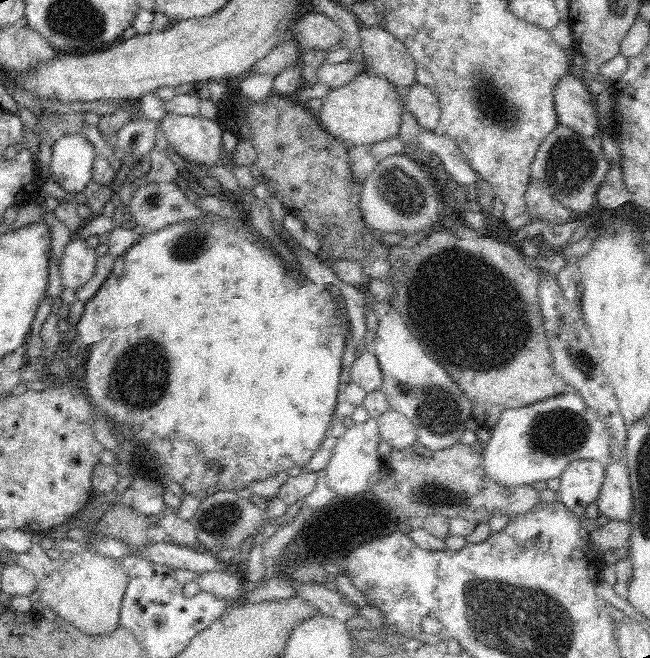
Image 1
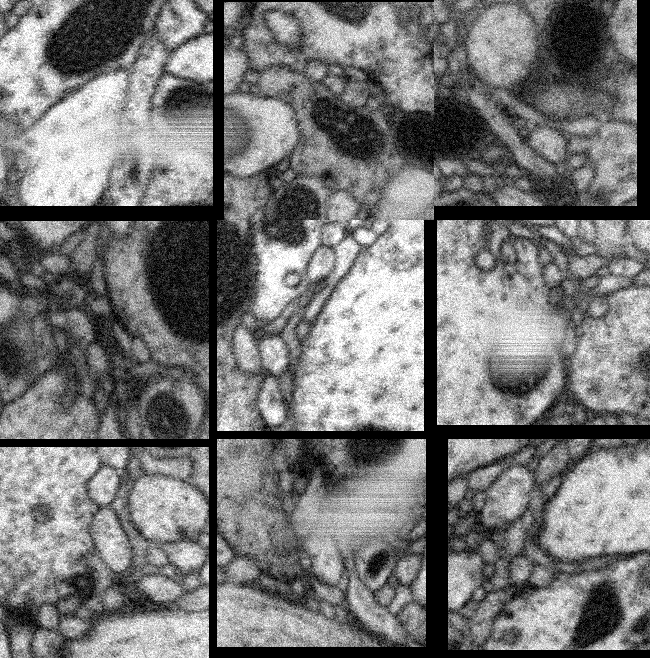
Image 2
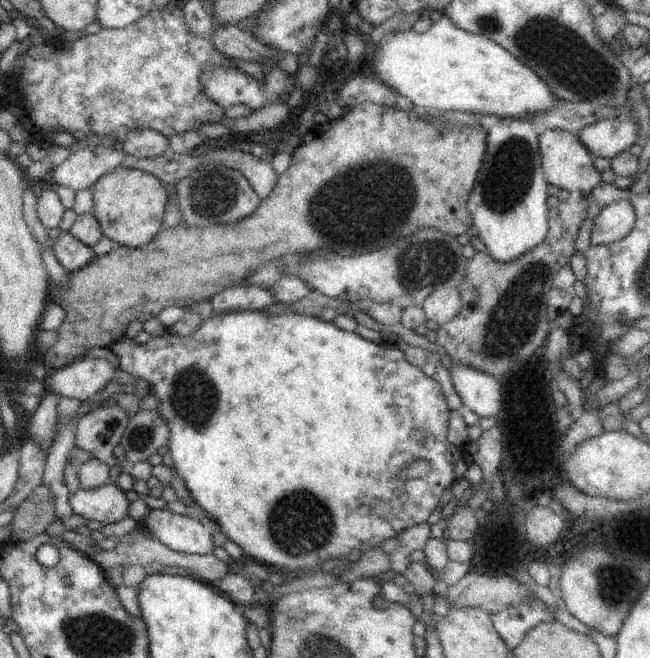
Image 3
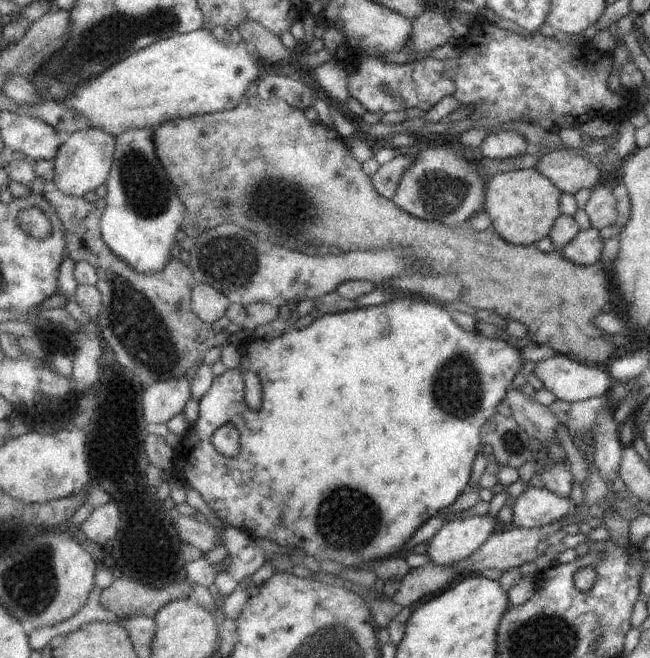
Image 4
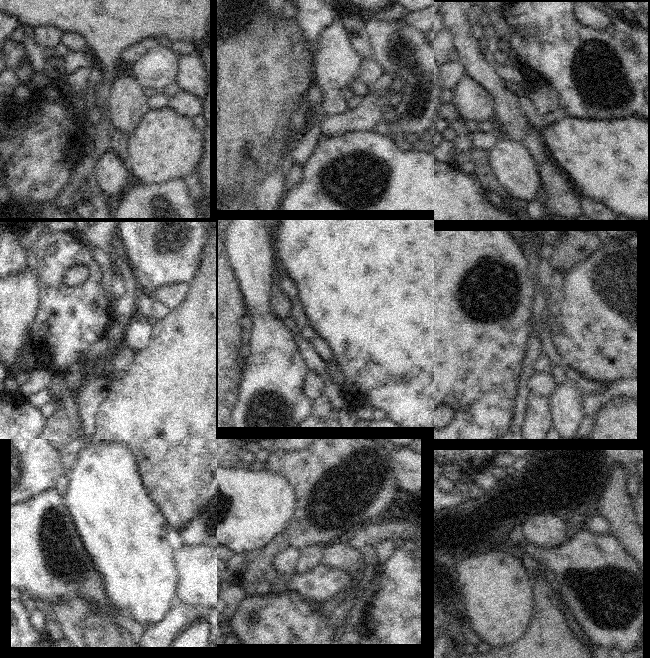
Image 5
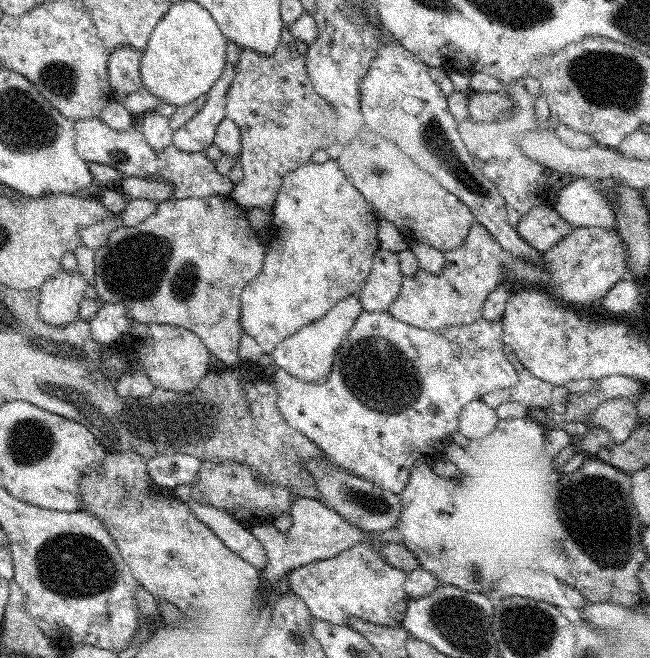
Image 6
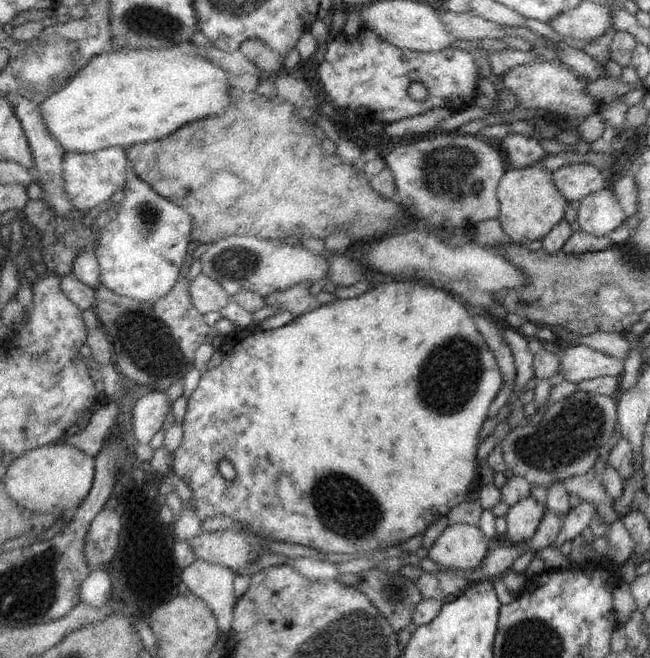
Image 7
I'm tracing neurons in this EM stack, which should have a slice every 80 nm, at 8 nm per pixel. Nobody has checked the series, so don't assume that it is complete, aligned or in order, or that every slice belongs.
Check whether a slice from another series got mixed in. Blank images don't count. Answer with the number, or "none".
6

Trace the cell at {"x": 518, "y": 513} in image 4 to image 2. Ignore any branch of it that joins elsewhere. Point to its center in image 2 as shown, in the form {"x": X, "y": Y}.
{"x": 462, "y": 574}

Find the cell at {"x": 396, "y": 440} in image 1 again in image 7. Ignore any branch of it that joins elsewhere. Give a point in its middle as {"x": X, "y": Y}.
{"x": 208, "y": 297}

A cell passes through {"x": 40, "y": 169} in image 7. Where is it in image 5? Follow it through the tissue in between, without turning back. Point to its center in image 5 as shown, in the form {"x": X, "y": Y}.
{"x": 157, "y": 636}

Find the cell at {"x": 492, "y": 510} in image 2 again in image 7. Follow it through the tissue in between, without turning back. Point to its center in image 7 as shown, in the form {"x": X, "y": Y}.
{"x": 460, "y": 547}

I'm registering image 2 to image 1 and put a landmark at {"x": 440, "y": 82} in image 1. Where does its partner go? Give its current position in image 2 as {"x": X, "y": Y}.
{"x": 79, "y": 493}

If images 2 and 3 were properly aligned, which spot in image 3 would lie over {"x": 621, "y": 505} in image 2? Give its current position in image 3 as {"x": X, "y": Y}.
{"x": 190, "y": 640}

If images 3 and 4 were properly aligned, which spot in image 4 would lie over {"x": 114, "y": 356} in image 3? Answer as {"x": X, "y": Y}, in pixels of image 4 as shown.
{"x": 535, "y": 356}

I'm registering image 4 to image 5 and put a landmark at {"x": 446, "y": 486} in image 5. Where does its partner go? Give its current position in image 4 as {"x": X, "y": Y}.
{"x": 160, "y": 435}

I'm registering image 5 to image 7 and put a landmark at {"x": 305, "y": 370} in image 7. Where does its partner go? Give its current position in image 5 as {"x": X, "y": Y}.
{"x": 374, "y": 320}

